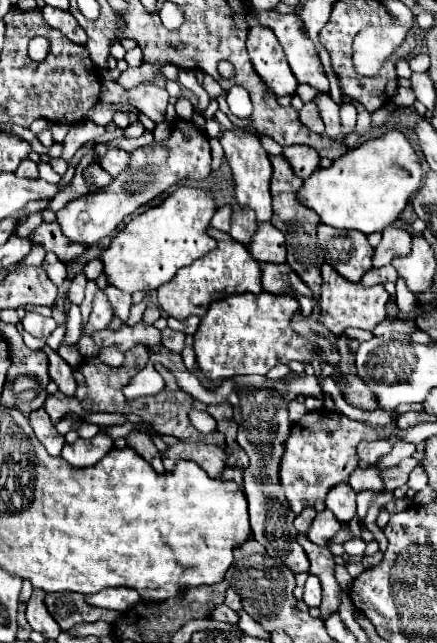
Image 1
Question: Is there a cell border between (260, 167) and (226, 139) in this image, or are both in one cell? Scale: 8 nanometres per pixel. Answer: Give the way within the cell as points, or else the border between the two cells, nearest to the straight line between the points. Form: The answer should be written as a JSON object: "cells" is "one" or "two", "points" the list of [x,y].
{"cells":"one","points":[[254,161]]}

